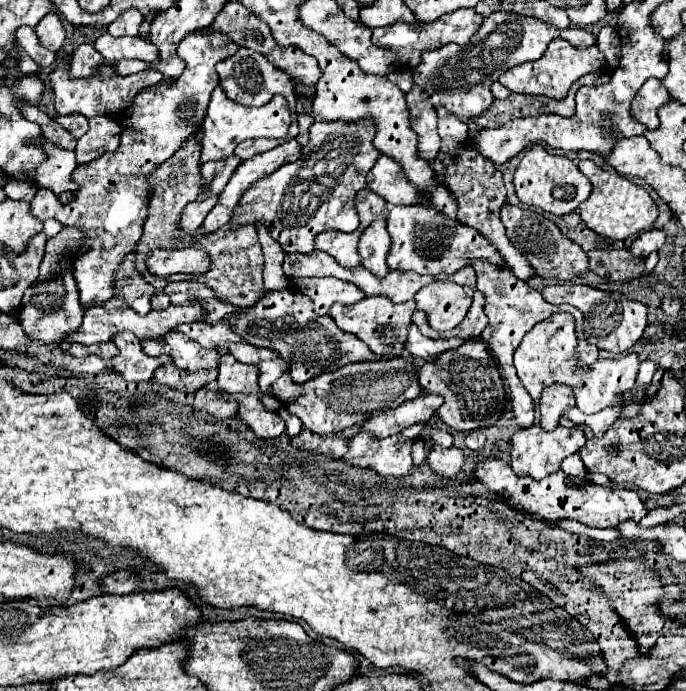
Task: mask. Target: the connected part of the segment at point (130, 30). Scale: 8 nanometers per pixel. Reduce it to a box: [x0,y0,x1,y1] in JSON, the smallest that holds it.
[107,9,143,37]

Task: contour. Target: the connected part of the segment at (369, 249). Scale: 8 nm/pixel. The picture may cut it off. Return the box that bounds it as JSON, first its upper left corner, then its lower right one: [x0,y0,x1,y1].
[359,211,391,277]

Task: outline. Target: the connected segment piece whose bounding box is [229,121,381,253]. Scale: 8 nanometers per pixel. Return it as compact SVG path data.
M317 121L311 125L309 143L301 159L279 167L275 173L255 181L239 199L231 225L265 225L285 253L313 253L315 235L327 229L353 231L359 227L355 193L365 189L367 173L381 157L373 145L373 121Z

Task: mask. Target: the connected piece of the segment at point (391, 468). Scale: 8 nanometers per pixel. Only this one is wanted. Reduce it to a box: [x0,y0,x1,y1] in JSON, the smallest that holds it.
[345,431,413,477]

